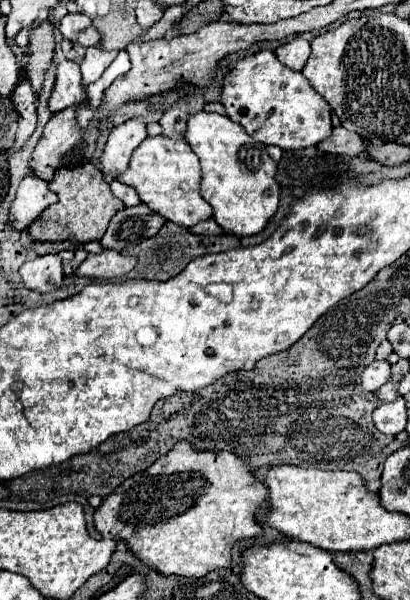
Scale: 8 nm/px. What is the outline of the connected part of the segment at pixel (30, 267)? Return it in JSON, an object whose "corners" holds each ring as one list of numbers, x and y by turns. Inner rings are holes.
{"corners":[[42,255,32,261,26,261,20,267,22,281,28,289,40,293,52,293,62,285,62,261,58,255]]}

